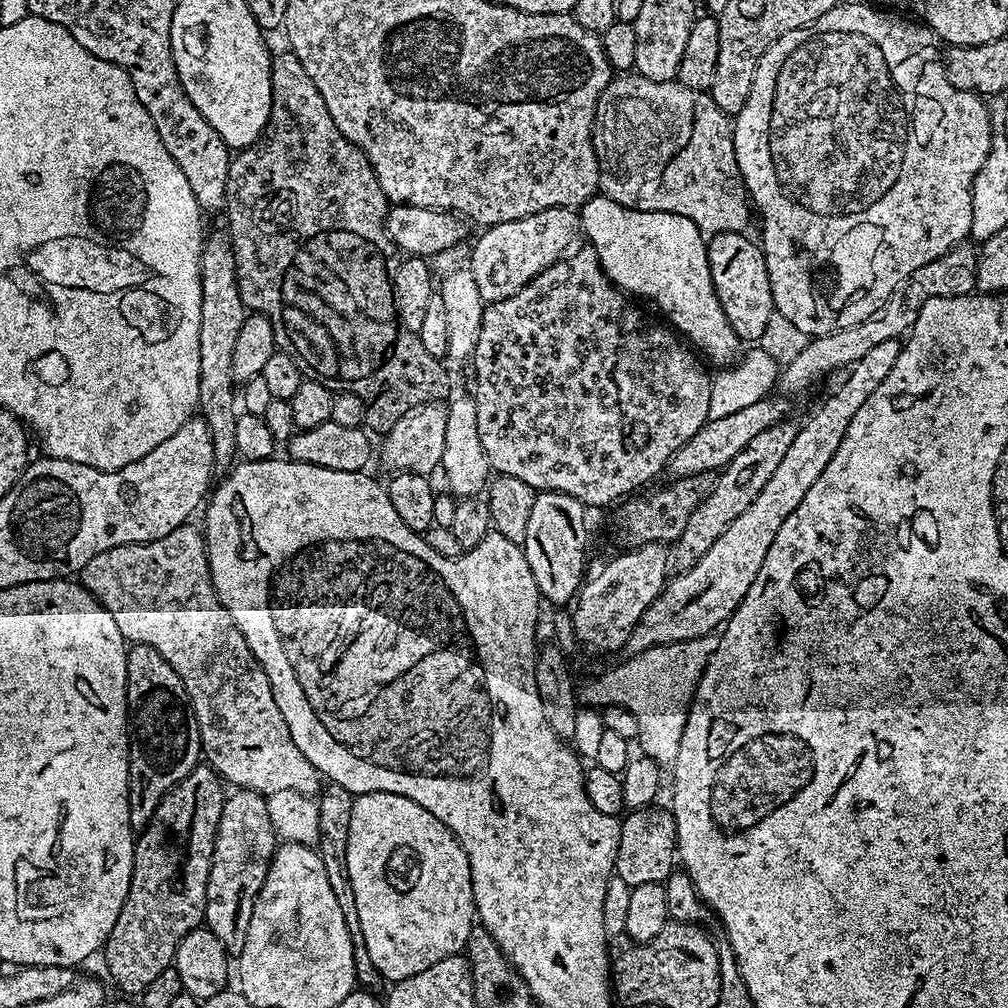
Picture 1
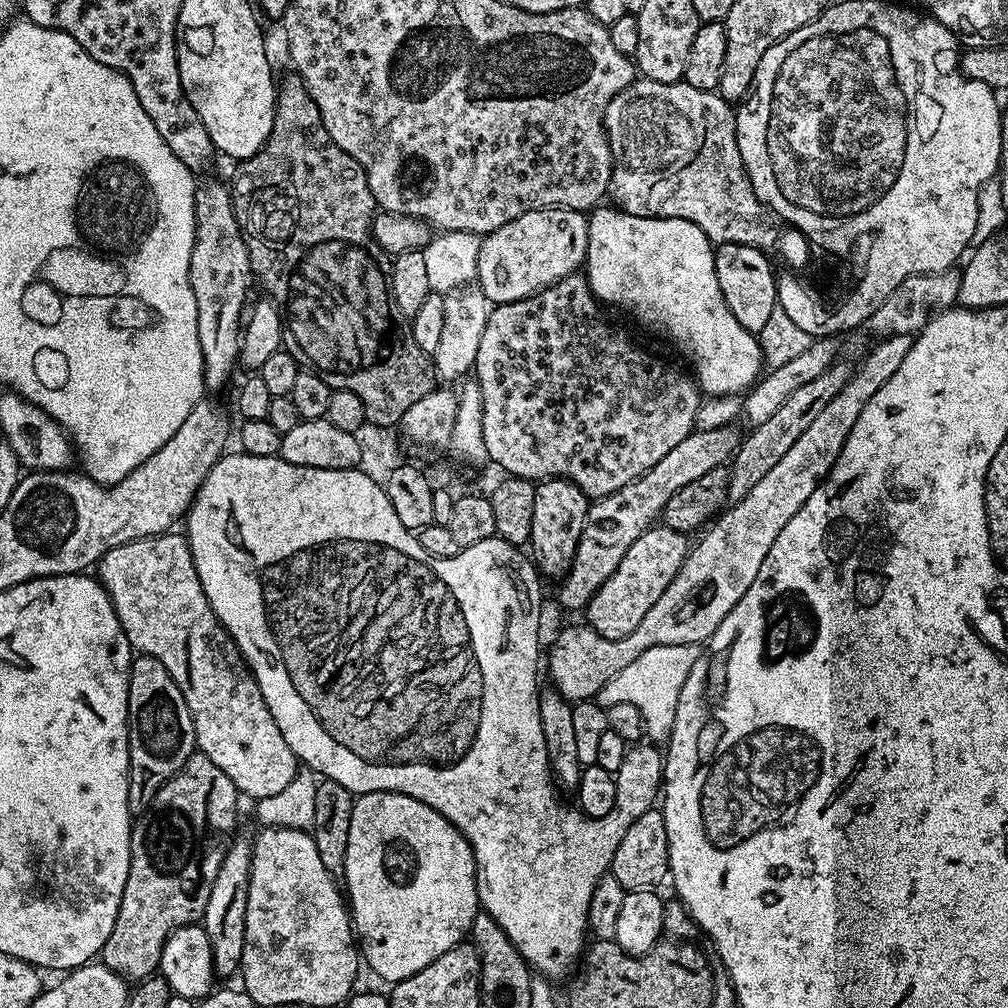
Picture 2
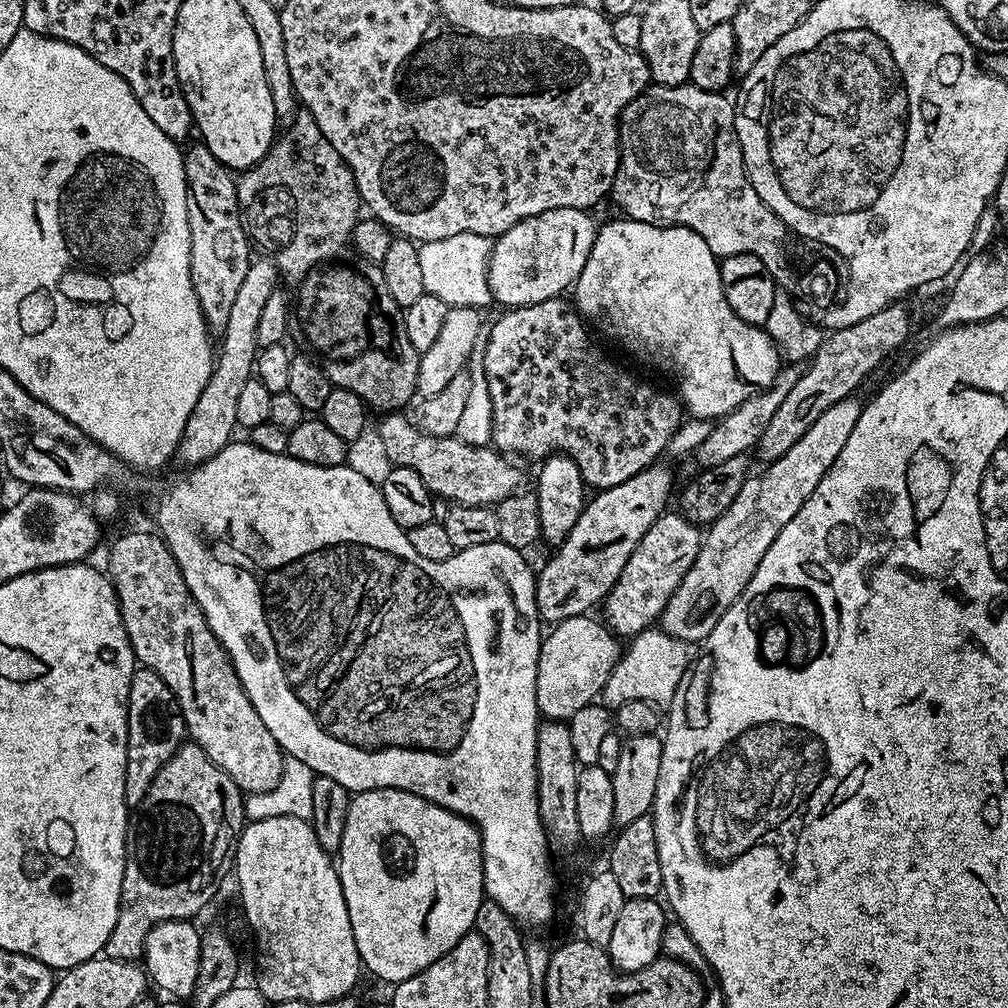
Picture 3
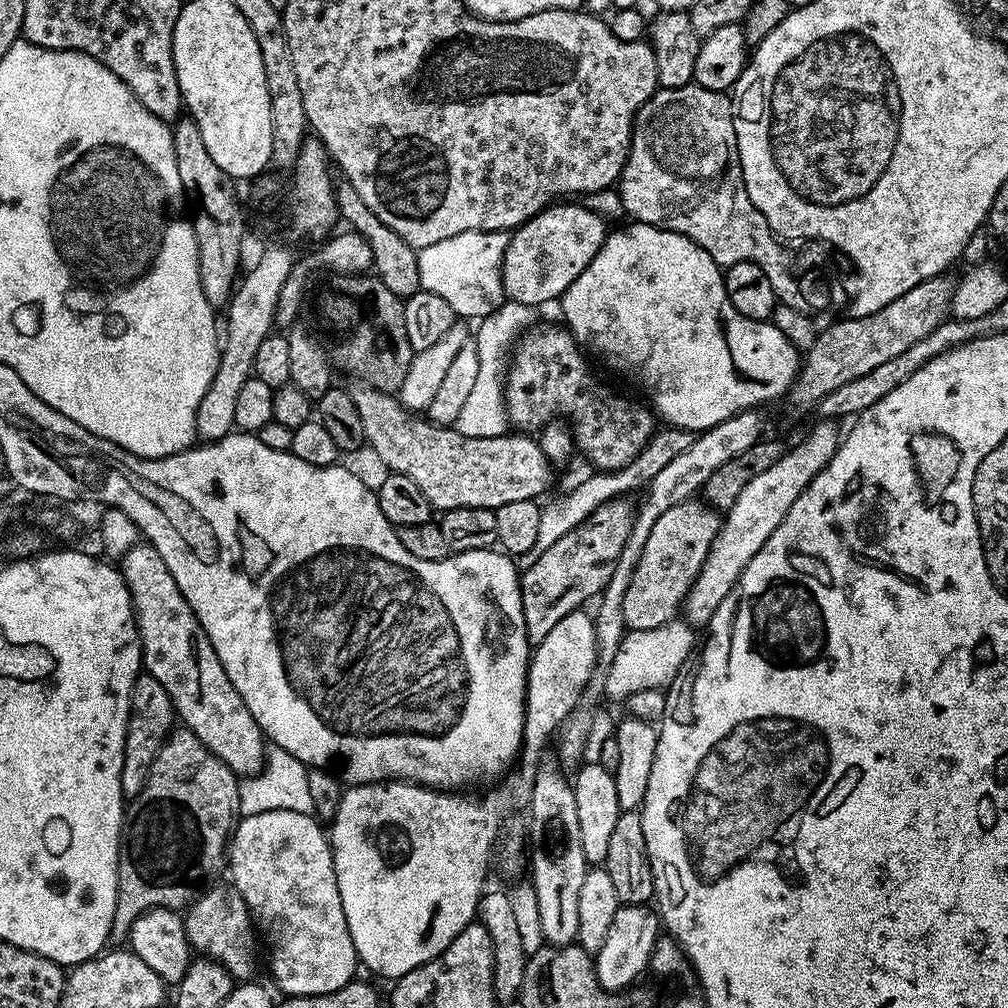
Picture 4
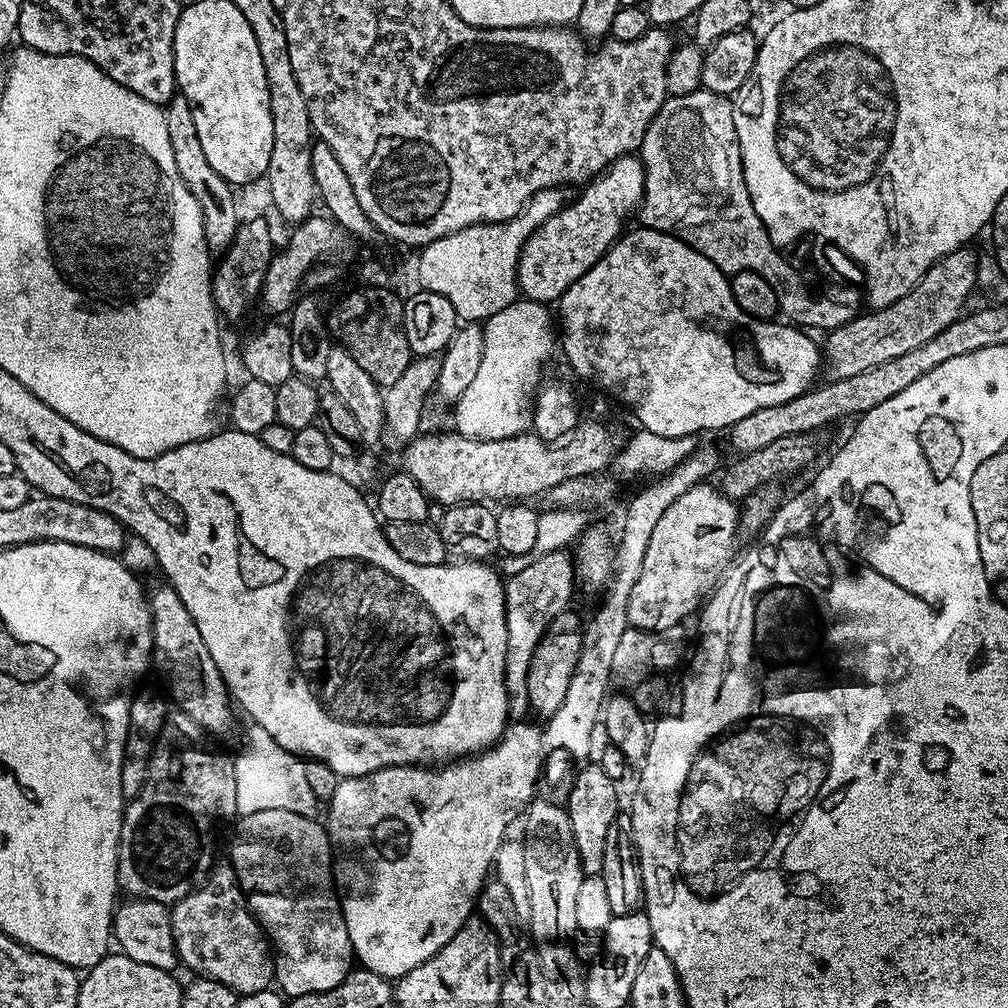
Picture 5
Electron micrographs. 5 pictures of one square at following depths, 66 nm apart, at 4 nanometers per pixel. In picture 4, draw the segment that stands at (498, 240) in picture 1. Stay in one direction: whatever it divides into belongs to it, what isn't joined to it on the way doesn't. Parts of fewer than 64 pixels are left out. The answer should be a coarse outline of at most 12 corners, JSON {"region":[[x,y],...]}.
{"region":[[556,202],[511,233],[502,278],[555,301],[598,254],[604,220]]}

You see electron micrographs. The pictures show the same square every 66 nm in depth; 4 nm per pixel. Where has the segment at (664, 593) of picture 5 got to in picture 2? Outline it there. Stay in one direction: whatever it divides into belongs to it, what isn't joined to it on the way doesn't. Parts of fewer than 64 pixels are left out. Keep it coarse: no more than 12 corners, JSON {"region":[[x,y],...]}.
{"region":[[653,526],[590,598],[586,623],[626,638],[690,551]]}

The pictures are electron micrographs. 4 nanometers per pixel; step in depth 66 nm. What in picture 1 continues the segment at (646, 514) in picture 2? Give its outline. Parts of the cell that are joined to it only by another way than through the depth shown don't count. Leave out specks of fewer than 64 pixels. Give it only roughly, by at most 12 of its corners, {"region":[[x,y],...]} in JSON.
{"region":[[759,400],[709,418],[672,455],[679,478],[723,470],[789,415]]}

